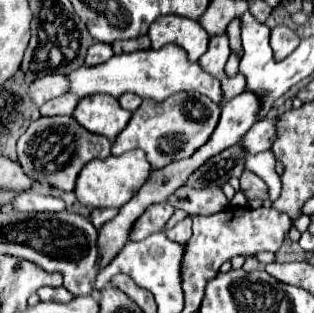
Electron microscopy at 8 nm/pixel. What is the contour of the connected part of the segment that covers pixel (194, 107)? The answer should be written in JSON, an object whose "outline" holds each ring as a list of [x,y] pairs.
{"outline":[[[180,92],[164,102],[144,99],[140,107],[132,114],[128,126],[116,136],[112,144],[112,154],[120,156],[128,150],[140,148],[146,152],[146,158],[152,170],[164,168],[170,162],[190,158],[200,146],[204,146],[218,124],[218,104],[198,92]]]}

